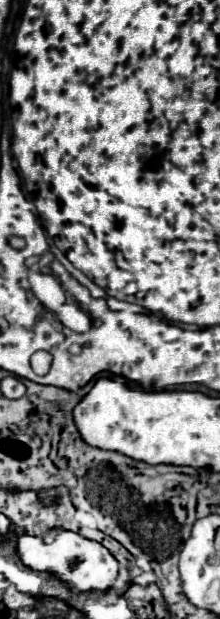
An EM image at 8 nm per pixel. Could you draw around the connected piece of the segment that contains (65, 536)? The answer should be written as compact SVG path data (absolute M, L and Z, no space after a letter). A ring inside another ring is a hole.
M60 531L54 539L54 543L44 545L40 543L40 539L30 537L30 535L22 535L18 537L18 555L22 559L24 565L28 565L34 571L48 571L52 575L56 575L58 579L70 583L72 587L76 587L78 591L90 591L90 589L110 589L118 577L118 563L116 559L108 553L108 549L104 549L100 543L88 541L72 531ZM72 561L78 561L74 567L70 567Z

